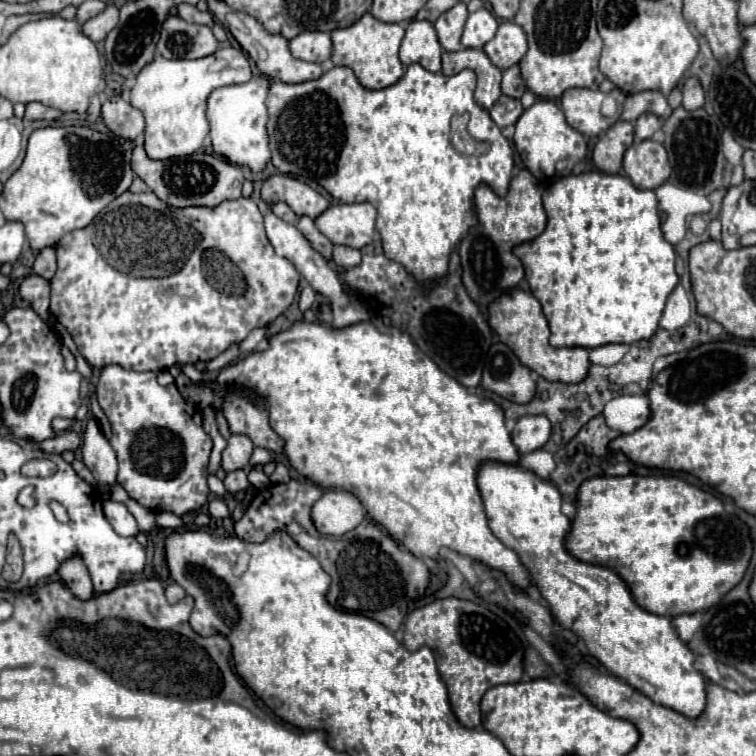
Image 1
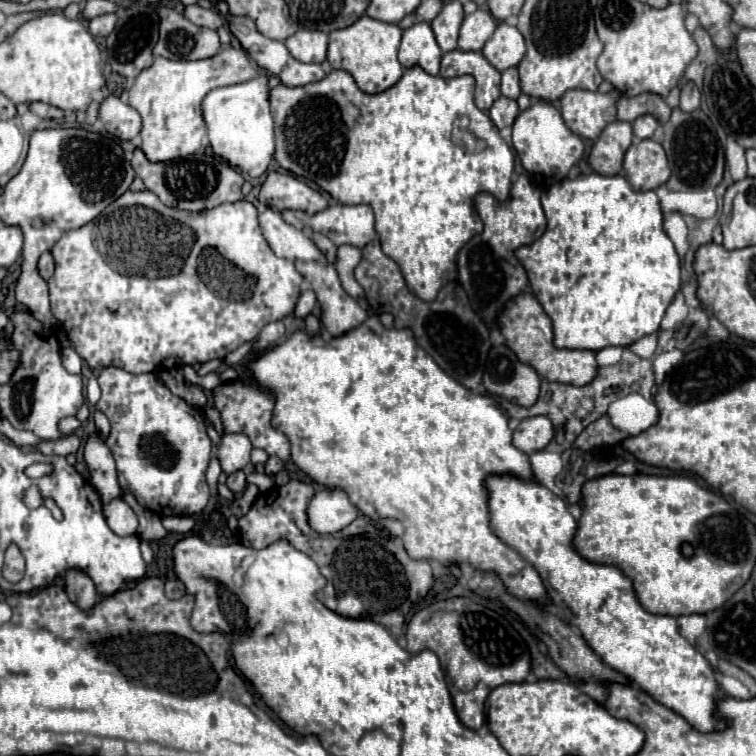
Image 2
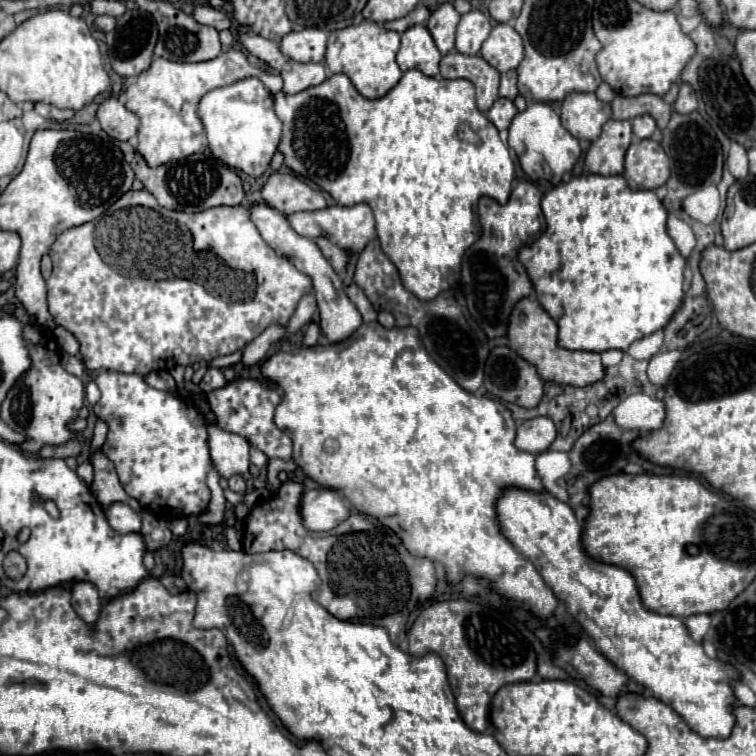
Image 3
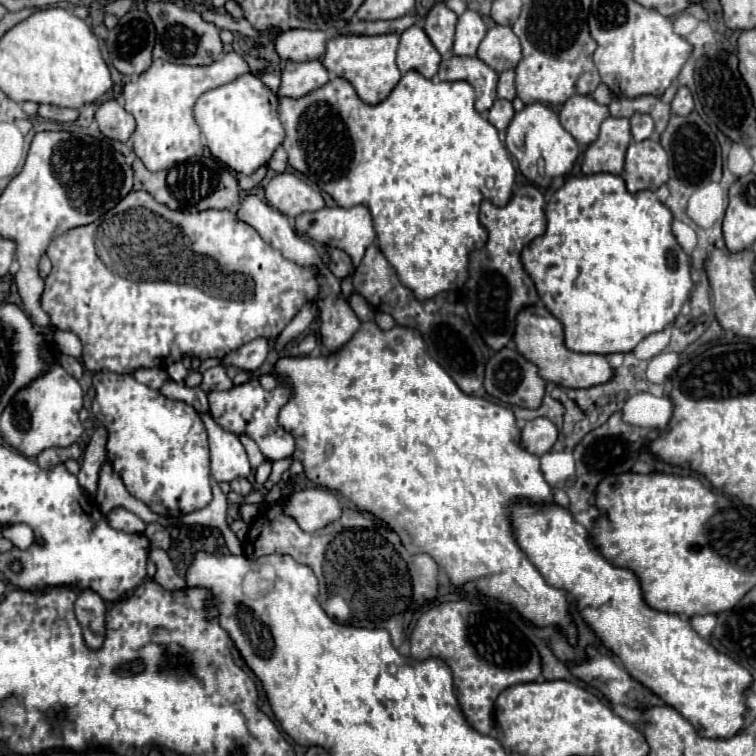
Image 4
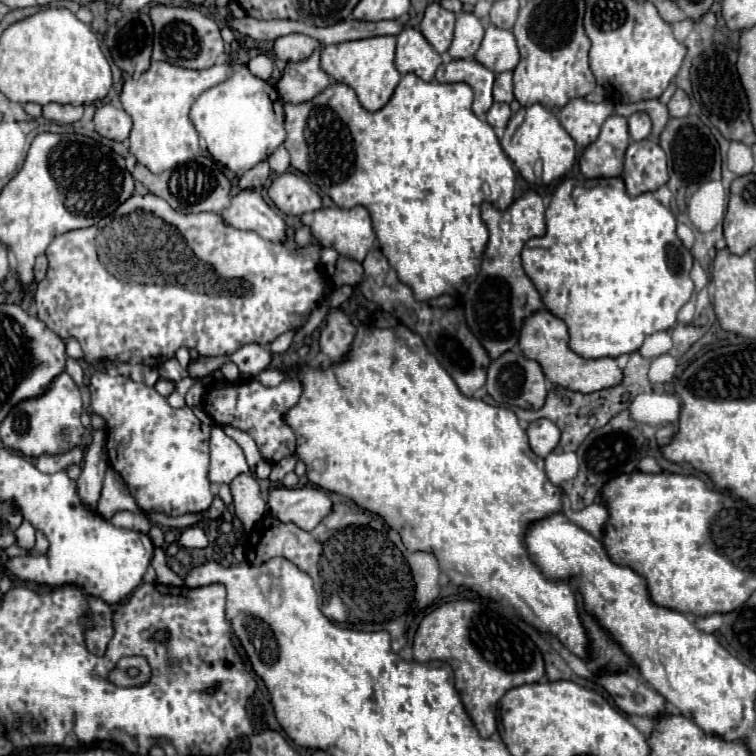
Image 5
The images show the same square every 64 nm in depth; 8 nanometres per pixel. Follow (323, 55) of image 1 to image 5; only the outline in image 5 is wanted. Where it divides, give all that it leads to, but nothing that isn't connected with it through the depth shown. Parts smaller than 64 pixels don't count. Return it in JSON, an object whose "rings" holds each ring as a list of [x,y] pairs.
{"rings":[[[288,34],[274,42],[274,54],[284,62],[302,62],[320,42],[306,34]]]}

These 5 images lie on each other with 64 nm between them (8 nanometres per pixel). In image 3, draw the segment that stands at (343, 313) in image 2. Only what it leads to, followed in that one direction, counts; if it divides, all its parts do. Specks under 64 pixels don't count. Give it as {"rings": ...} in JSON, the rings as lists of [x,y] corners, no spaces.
{"rings":[[[254,202],[250,206],[250,218],[254,220],[254,226],[258,228],[260,236],[266,240],[268,246],[274,248],[276,254],[280,254],[282,258],[290,260],[300,272],[304,272],[304,274],[308,274],[312,278],[312,282],[314,282],[314,296],[318,300],[318,310],[320,310],[320,330],[328,338],[328,342],[336,344],[336,342],[346,340],[362,324],[362,316],[356,310],[356,306],[350,302],[350,298],[346,296],[340,276],[332,270],[332,266],[324,258],[324,254],[320,252],[316,242],[306,238],[306,236],[296,234],[290,228],[290,222],[286,220],[286,216],[282,212],[278,212],[276,208],[270,208],[268,204]]]}

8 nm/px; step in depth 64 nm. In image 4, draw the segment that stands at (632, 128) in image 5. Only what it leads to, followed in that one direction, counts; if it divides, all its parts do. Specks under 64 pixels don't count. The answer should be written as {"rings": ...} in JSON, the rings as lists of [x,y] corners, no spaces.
{"rings":[[[634,114],[630,118],[630,130],[632,130],[632,138],[636,142],[650,138],[650,134],[654,132],[654,122],[648,114]]]}

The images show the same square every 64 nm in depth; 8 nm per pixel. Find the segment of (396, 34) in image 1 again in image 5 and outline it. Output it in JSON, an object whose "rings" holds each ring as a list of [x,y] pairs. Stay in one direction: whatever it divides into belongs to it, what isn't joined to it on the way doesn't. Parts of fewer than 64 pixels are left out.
{"rings":[[[374,36],[374,38],[354,40],[354,42],[330,44],[322,48],[320,66],[334,82],[350,86],[356,92],[360,104],[368,112],[376,112],[390,100],[390,96],[394,94],[402,78],[394,66],[394,48],[396,48],[394,36]]]}

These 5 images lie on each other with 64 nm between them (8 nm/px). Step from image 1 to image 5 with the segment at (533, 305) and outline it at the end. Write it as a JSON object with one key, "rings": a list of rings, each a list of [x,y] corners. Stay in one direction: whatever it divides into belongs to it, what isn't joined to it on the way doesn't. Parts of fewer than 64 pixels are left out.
{"rings":[[[542,308],[524,320],[522,334],[520,334],[520,348],[526,358],[540,362],[546,378],[552,384],[574,390],[574,392],[598,392],[604,388],[618,386],[622,382],[624,372],[618,368],[614,358],[600,358],[600,360],[592,360],[592,362],[584,360],[582,356],[578,356],[576,352],[570,350],[568,342],[570,342],[570,334],[568,334],[566,324],[560,318],[556,318],[554,314],[550,314],[548,310]]]}

